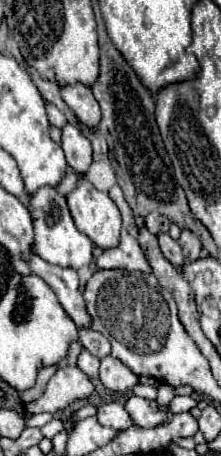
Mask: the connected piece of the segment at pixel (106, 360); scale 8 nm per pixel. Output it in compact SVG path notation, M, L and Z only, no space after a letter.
M103 357L101 367L99 367L99 377L101 383L117 393L127 393L139 383L139 375L135 375L127 365L123 365L115 357Z

